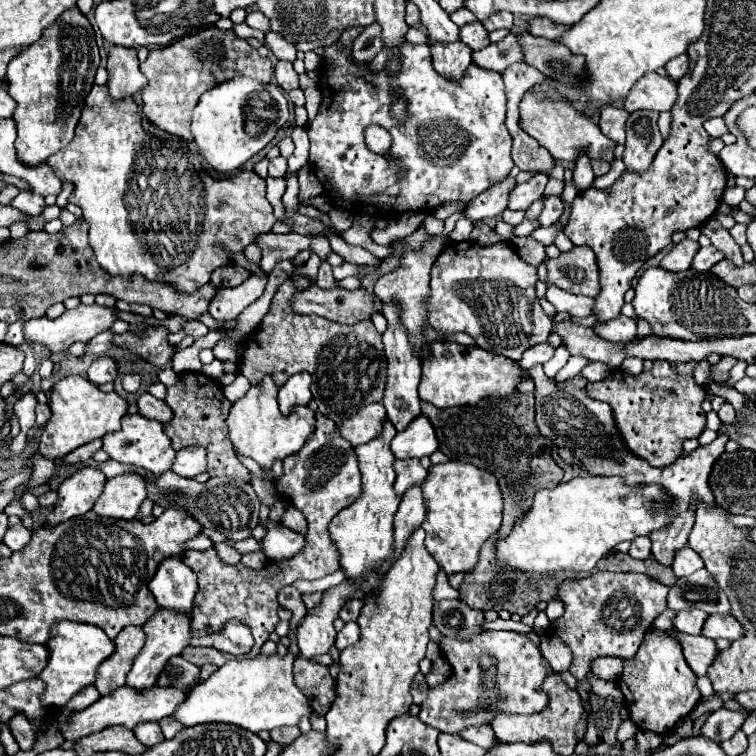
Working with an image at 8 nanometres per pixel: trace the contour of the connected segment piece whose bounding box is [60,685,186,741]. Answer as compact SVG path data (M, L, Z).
M124 685L124 687L116 689L114 693L110 693L106 697L100 697L96 703L92 703L84 711L72 713L64 721L60 721L60 733L68 741L78 741L86 735L92 735L92 733L102 731L102 729L112 727L112 725L122 725L122 727L134 729L138 723L160 721L160 719L172 715L176 705L184 699L184 695L186 695L186 691L180 691L176 687L154 687L154 689L148 689L148 691L134 691L134 689Z

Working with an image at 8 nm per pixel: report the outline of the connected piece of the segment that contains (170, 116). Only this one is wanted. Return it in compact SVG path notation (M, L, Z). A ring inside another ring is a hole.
M208 27L200 33L178 39L170 47L150 51L148 59L140 63L140 71L148 79L148 85L142 89L144 115L152 125L184 141L192 141L190 117L202 93L238 75L258 79L260 83L270 83L272 79L272 63L268 57L260 57L258 51L244 39L236 37L232 29L224 31L218 27Z

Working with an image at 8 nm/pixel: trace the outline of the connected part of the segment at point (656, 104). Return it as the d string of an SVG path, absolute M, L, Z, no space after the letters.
M646 73L632 87L630 95L624 99L626 111L652 109L652 111L670 111L676 101L676 83L660 77L658 73Z

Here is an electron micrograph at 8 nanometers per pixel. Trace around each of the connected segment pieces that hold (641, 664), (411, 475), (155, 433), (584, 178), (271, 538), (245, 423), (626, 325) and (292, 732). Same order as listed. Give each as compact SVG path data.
M666 631L646 633L638 653L624 661L624 671L618 679L618 687L624 693L630 719L642 731L654 731L658 735L672 733L674 725L684 719L700 701L700 691L696 687L696 675L690 671L678 639L670 637Z
M406 459L406 461L396 461L394 463L394 469L396 469L396 483L394 483L394 489L396 489L396 495L402 497L410 487L414 485L420 485L428 471L420 465L418 459Z
M140 413L124 415L120 431L104 435L104 447L102 449L114 461L128 463L128 465L134 465L138 469L146 469L154 475L160 475L164 471L168 471L172 467L172 461L174 461L174 455L176 455L176 451L172 449L172 445L168 441L168 435L162 429L162 423L158 423L154 419L146 419Z
M582 153L576 161L576 169L574 169L574 177L572 177L572 183L576 185L578 191L586 191L592 187L594 183L594 173L592 173L592 167L590 167L590 159L586 157L586 153Z
M268 521L266 529L268 533L262 539L262 551L268 557L268 561L292 559L306 545L306 539L302 533L296 533L284 525Z
M264 377L260 387L250 387L242 399L232 403L226 425L234 451L254 459L262 469L270 469L276 461L284 461L288 455L296 455L302 449L306 439L314 433L314 411L294 407L294 411L284 417L278 409L278 387L270 377Z
M620 315L604 325L594 325L594 331L610 343L630 343L636 337L636 319Z
M296 725L294 727L278 727L278 729L270 731L270 735L272 735L272 741L278 741L278 743L282 743L286 747L300 735L300 729Z

